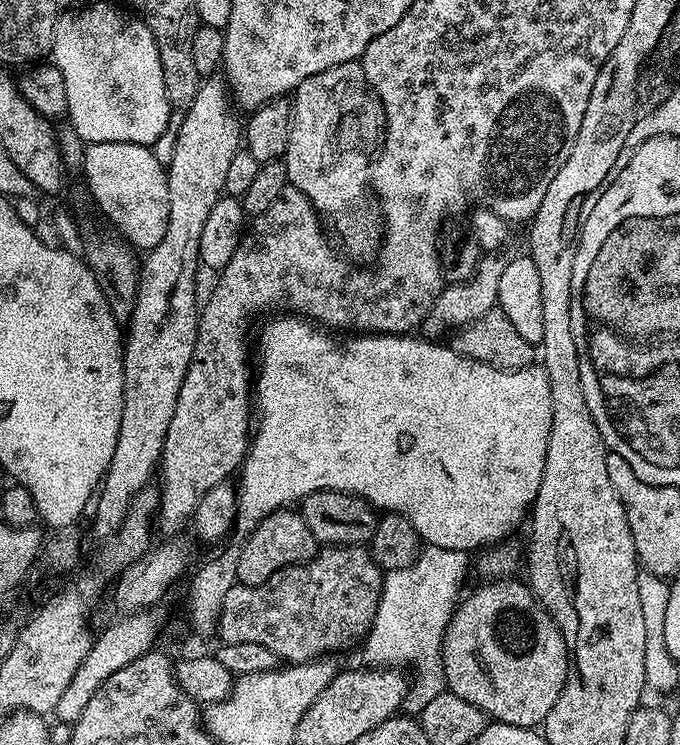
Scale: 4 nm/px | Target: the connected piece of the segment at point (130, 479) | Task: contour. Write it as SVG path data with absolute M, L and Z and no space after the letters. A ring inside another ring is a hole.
M208 78L203 81L198 90L198 94L194 98L194 102L190 102L190 106L183 113L180 120L180 128L176 131L176 141L174 142L174 154L170 158L170 162L166 166L168 174L168 205L170 206L170 214L166 222L166 234L162 234L162 242L158 242L158 246L154 246L143 257L140 264L140 285L136 291L136 305L132 311L132 316L126 321L126 339L123 341L124 346L124 405L122 406L122 422L118 426L118 442L114 446L114 454L110 458L110 466L108 471L104 473L102 487L98 492L96 504L96 532L100 538L107 538L120 527L120 523L126 518L128 507L132 505L132 500L143 488L149 487L151 478L157 471L160 455L162 454L162 446L166 438L166 430L170 430L170 418L174 418L174 406L178 406L178 390L182 390L182 378L186 378L186 370L192 361L194 354L194 342L196 341L196 321L198 319L198 300L196 304L196 268L201 267L200 262L200 243L202 242L202 229L206 218L210 214L210 209L214 207L214 202L218 202L221 196L225 195L224 183L226 182L226 173L230 166L230 161L233 160L234 154L241 151L242 148L242 120L235 116L233 101L230 99L227 83L220 78Z

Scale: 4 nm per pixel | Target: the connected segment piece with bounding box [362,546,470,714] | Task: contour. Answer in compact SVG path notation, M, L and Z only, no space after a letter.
M421 547L420 557L410 566L402 570L384 572L384 585L382 586L382 598L378 602L378 610L374 614L374 622L368 627L368 634L362 641L364 647L365 665L374 668L399 669L400 664L409 664L412 667L413 676L410 676L410 687L407 696L404 697L404 708L409 713L419 714L430 702L430 698L438 698L438 694L445 691L444 662L442 659L442 645L444 632L452 620L452 614L456 610L461 599L460 587L468 576L469 553L462 550L446 550L445 548Z

